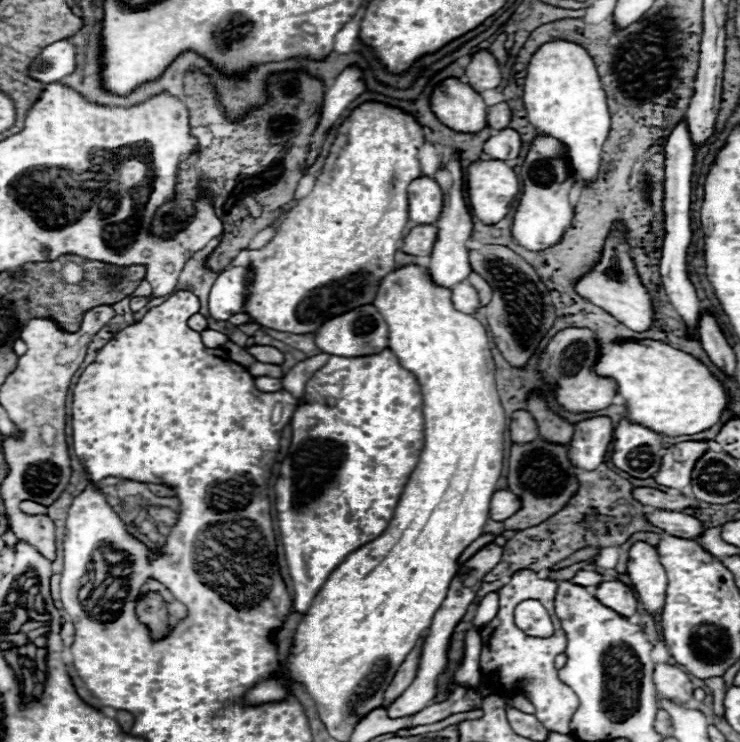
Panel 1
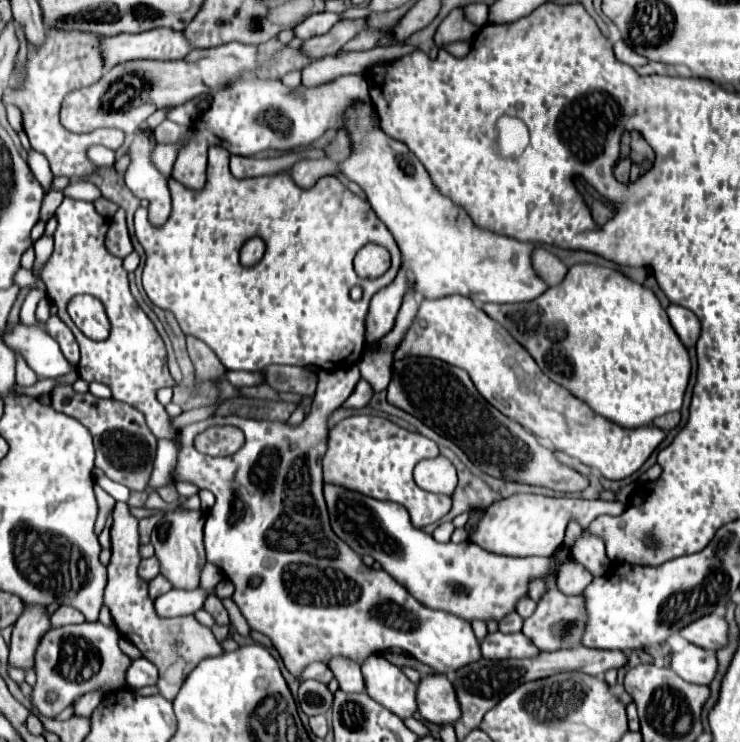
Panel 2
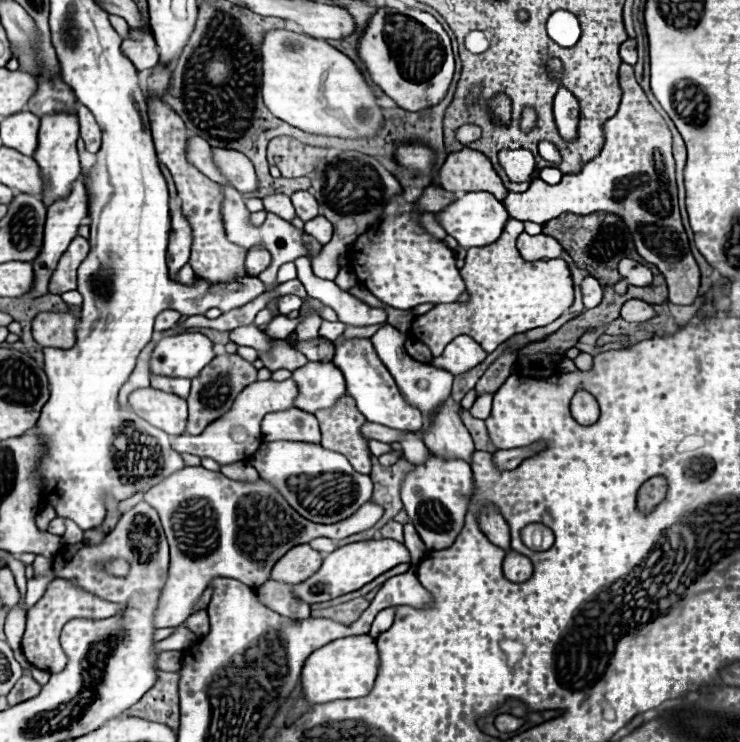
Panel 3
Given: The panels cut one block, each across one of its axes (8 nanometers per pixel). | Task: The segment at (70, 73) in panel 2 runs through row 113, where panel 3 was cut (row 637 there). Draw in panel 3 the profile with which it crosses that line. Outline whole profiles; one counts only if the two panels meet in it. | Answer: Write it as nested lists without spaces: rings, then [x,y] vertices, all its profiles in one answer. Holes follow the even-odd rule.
[[[52,580],[46,588],[44,596],[28,610],[26,616],[26,632],[22,636],[22,652],[30,664],[40,670],[48,670],[52,674],[62,672],[66,668],[66,654],[60,648],[60,630],[72,618],[110,618],[120,612],[120,606],[102,598],[94,598],[90,592],[78,588],[72,580]]]

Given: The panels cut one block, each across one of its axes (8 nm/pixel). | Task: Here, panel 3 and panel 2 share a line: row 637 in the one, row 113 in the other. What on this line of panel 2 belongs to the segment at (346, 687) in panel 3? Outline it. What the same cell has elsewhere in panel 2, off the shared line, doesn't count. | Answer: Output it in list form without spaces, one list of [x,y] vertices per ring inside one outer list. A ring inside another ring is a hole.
[[[356,104],[348,112],[346,126],[354,148],[350,158],[338,168],[366,192],[372,210],[396,238],[402,252],[402,268],[390,286],[372,296],[366,320],[366,340],[380,340],[394,328],[402,296],[408,288],[408,272],[414,276],[414,286],[424,298],[462,294],[476,304],[516,304],[530,302],[544,294],[548,284],[532,266],[536,246],[478,228],[462,206],[438,192],[422,162],[418,162],[402,142],[392,140],[380,128],[374,128],[370,110],[370,104]]]

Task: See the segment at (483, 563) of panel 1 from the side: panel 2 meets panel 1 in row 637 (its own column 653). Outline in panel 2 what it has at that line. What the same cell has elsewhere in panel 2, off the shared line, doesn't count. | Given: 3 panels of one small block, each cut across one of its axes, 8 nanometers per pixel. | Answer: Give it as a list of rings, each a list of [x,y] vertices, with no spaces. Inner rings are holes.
[[[466,296],[422,300],[414,324],[394,350],[396,360],[406,356],[438,358],[466,370],[476,390],[504,416],[522,424],[536,438],[550,442],[556,450],[596,468],[608,480],[632,476],[664,440],[664,432],[656,426],[628,430],[592,412],[582,400],[544,376],[532,356]]]

